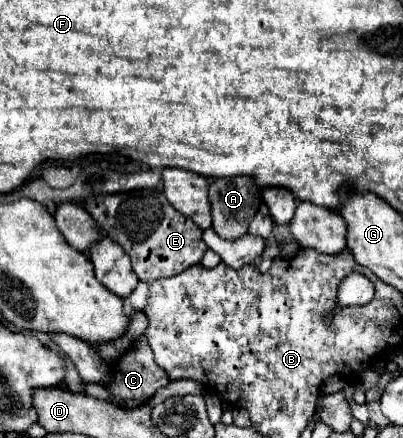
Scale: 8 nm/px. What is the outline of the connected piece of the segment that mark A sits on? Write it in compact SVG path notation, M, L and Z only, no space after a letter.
M232 176L232 178L210 178L208 184L208 200L212 206L212 228L228 238L236 240L248 232L252 218L258 214L262 204L262 190L254 184L250 176Z

